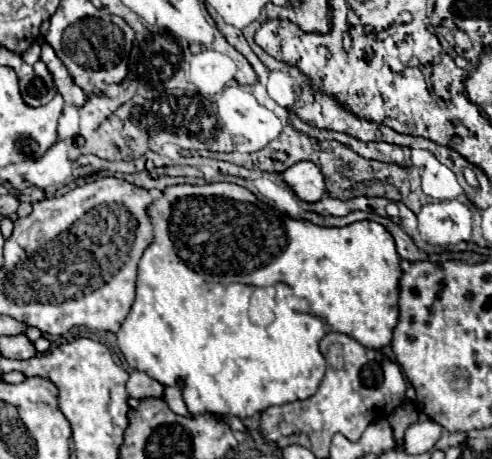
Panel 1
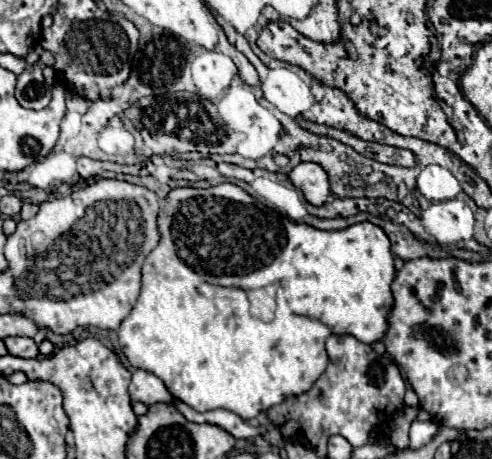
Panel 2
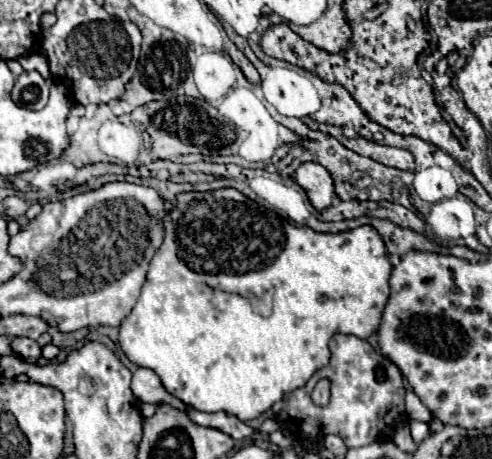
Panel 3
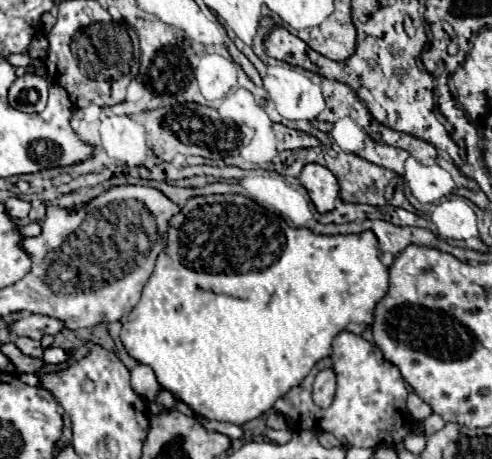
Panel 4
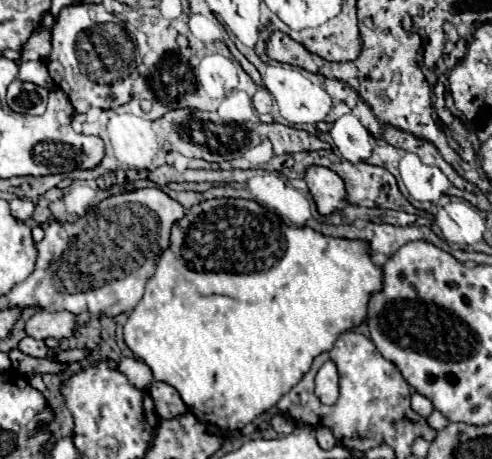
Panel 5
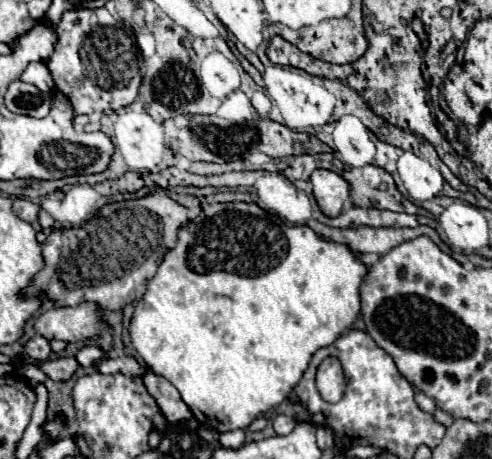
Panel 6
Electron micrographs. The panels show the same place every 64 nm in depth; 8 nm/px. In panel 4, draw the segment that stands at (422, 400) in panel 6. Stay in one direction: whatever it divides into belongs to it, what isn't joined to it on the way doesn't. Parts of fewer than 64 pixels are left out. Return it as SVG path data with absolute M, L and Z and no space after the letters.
M414 392L408 394L408 410L410 410L410 414L412 414L418 422L426 420L426 418L432 414L432 408L430 408L426 402L422 402Z

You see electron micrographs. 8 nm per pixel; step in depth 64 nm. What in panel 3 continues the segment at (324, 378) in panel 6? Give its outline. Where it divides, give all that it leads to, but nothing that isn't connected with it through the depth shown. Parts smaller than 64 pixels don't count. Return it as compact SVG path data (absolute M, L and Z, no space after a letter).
M320 380L320 382L316 384L316 388L314 388L314 392L312 392L312 400L314 400L314 404L318 404L318 406L328 404L328 400L330 400L330 382L328 382L328 380Z

